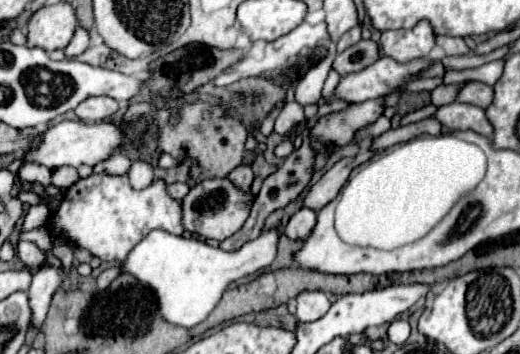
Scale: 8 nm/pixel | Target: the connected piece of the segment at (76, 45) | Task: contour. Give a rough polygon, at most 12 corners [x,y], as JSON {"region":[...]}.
{"region":[[78,25],[66,57],[84,53],[90,45],[90,33]]}

